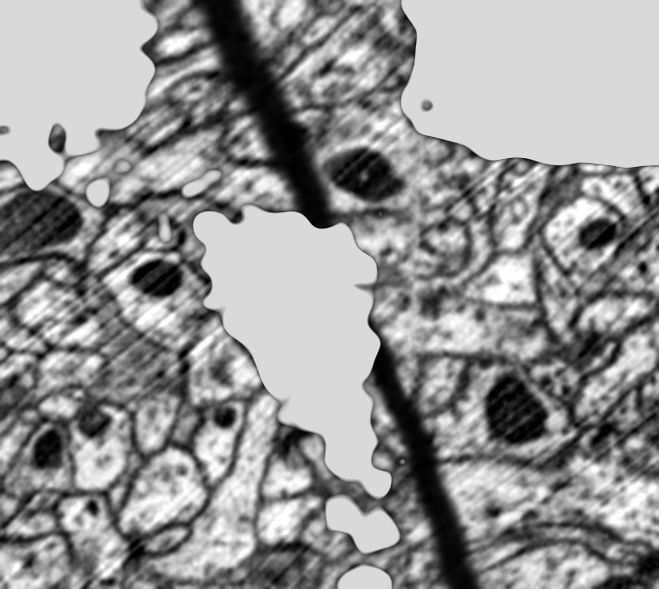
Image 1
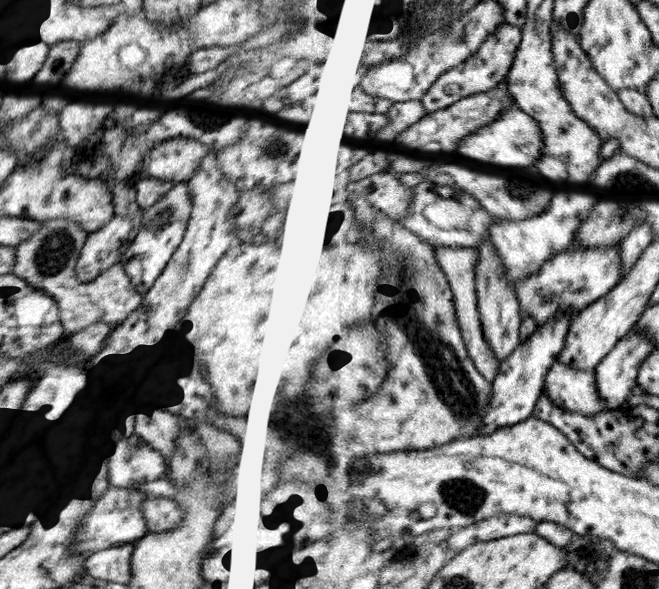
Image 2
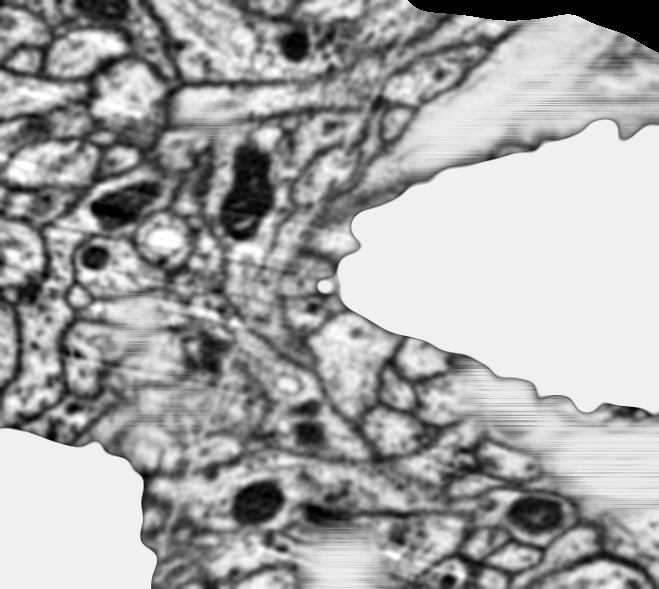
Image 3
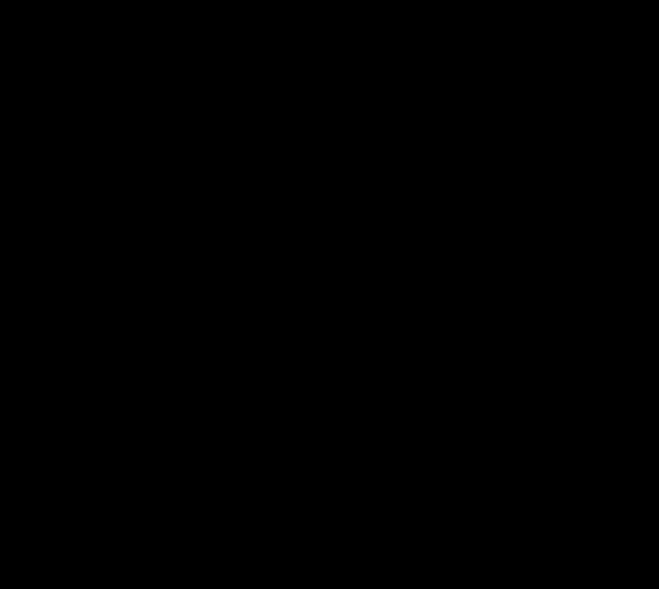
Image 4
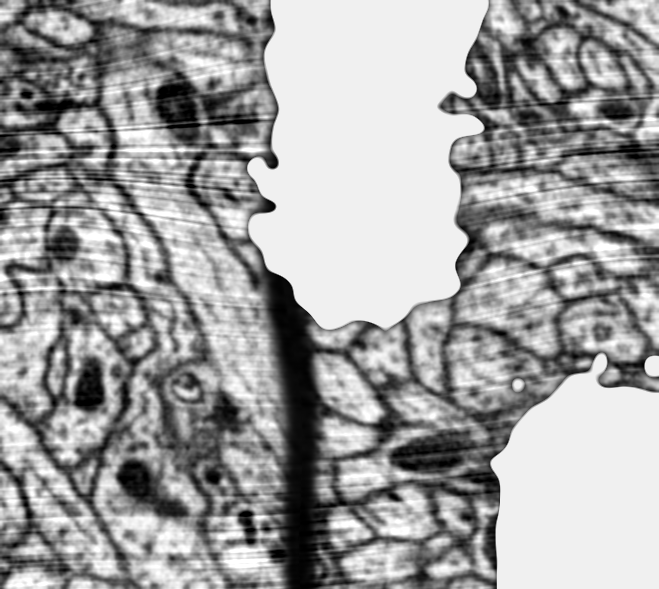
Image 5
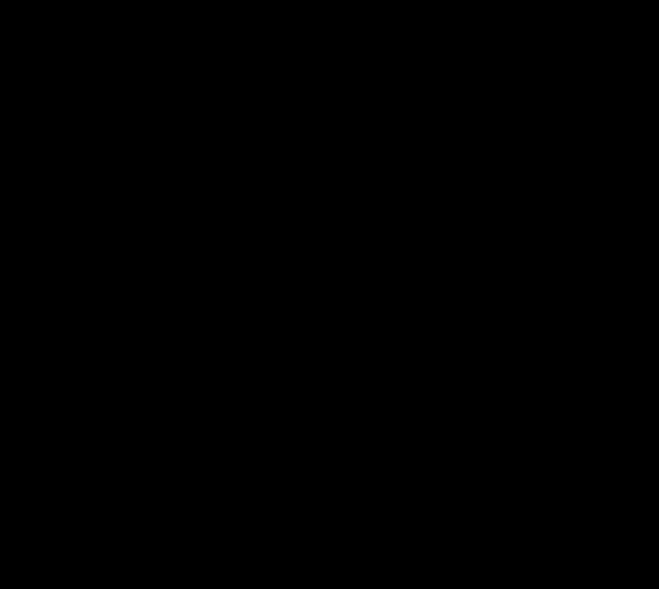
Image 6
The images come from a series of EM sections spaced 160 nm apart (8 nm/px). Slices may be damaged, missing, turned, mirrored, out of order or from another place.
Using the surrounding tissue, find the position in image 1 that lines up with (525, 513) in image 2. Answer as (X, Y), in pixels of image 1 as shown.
(571, 518)

